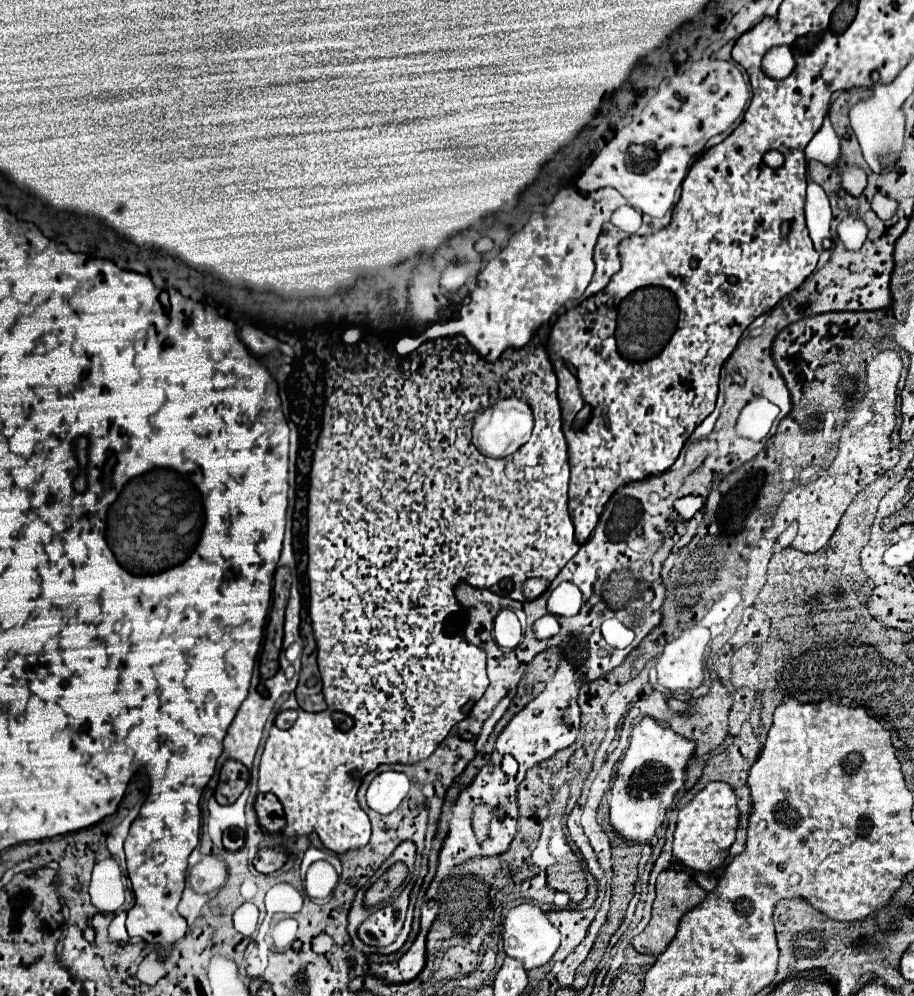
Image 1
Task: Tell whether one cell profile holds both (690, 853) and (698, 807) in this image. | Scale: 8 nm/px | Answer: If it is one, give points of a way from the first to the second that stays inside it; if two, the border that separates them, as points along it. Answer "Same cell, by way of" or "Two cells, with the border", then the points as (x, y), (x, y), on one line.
Same cell, by way of (685, 846), (696, 828)

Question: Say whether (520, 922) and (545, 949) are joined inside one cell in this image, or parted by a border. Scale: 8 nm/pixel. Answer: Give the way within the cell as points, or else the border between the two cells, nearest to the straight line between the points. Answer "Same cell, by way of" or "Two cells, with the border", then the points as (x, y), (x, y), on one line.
Same cell, by way of (539, 930)

